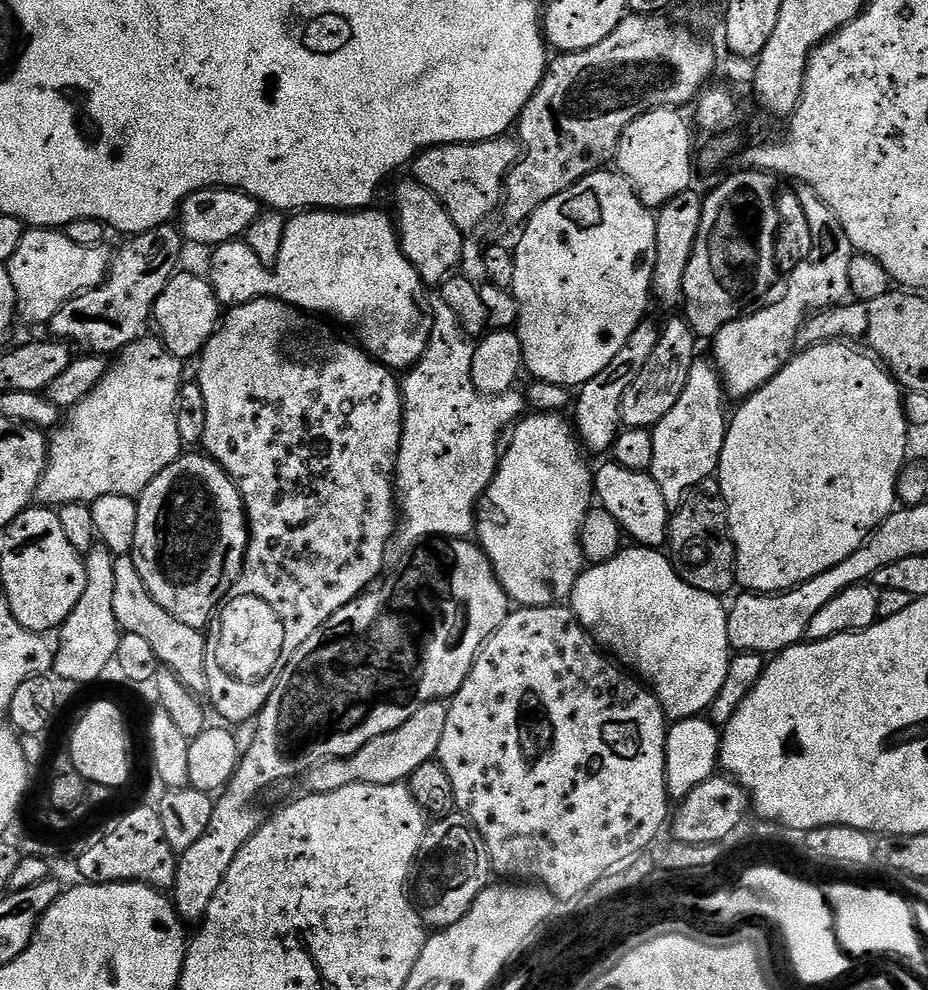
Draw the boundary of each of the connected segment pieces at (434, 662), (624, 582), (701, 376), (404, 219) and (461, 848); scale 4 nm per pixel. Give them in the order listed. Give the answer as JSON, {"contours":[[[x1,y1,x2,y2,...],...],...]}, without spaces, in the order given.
{"contours":[[[432,538,421,543,417,548,420,549,397,572,390,573,384,581,381,579,367,592,363,592,356,599,350,601,349,604,342,606,342,610,335,612,323,626,314,630,314,634,310,634,310,638,306,638,306,642,302,642,302,646,298,646,298,650,285,659,272,684,272,696,264,703,264,709,260,711,259,716,255,717,256,733,252,736,252,745,245,752,243,749,236,766,236,773,232,775,232,781,228,783,227,788,219,793,214,806,214,814,210,818,210,826,206,826,206,834,202,834,202,838,198,838,198,842,194,842,194,846,190,846,190,850,179,853,176,865,176,882,174,885,176,896,174,895,174,903,176,913,180,915,181,921,203,921,214,894,218,894,218,886,222,886,222,882,226,878,226,870,230,870,230,862,234,862,234,858,238,858,238,850,242,850,242,846,246,846,246,842,250,842,250,838,264,823,265,813,248,812,248,803,263,788,268,788,271,784,280,784,283,780,293,779,292,781,295,781,314,766,318,766,327,760,344,760,348,756,353,756,355,752,362,750,362,746,366,746,366,742,370,742,370,738,378,738,378,734,398,730,398,726,402,726,402,722,406,722,406,718,410,718,410,714,414,714,414,710,418,710,426,702,431,700,447,701,455,696,456,691,462,686,462,682,466,682,466,678,476,661,476,655,479,654,486,638,490,638,490,634,494,634,494,630,498,630,498,626,502,626,502,622,506,622,510,611,508,595,492,572,490,558,486,558,486,554,481,550,479,543,468,538]],[[643,546,631,547,625,547,617,556,610,558,606,562,585,567,584,571,580,573,578,582,574,586,570,597,571,610,578,618,578,622,584,628,584,631,592,637,593,641,601,649,611,653,613,657,620,656,621,661,619,660,619,663,625,669,635,673,655,694,656,701,664,708,669,721,675,722,677,720,690,720,699,717,701,714,707,713,712,707,714,698,718,698,718,690,722,690,722,682,726,682,726,670,730,666,734,655,733,649,728,647,728,608,726,604,723,604,725,601,721,597,711,596,702,590,694,590,694,586,687,584,676,573,676,568,673,566,671,559,663,551]],[[697,358,694,366,690,366,690,378,686,378,686,390,674,402,674,407,666,418,662,418,656,427,651,429,654,438,654,462,650,474,654,482,658,482,658,490,662,490,662,498,666,498,666,506,675,510,678,505,688,497,688,493,698,486,698,482,713,479,720,467,720,455,724,445,724,433,726,431,726,412,724,416,724,383,720,381,720,373,715,364,708,358]],[[407,178,396,188,396,212,394,219,400,234,400,248,406,258,418,270,421,280,428,286,439,286,457,271,464,256,465,233,454,226,454,218,442,202,424,184]],[[453,814,427,829,410,877,410,895,425,929,439,930,458,922,470,910,474,898,493,879,492,860,480,831,468,817]]]}

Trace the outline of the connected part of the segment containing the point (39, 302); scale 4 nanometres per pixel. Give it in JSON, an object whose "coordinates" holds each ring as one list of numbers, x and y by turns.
{"coordinates":[[29,227,14,258,6,262,10,282,14,282,19,319,25,325,47,325,66,302,89,292,91,288,99,288,108,276,110,252,106,249,104,246,78,246,78,242,70,242,67,234,60,230]]}

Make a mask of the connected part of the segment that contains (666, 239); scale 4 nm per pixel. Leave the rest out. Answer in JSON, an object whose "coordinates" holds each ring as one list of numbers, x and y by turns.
{"coordinates":[[691,191,670,198,655,213,656,218,656,261,652,275,652,296,664,308,679,309,682,304,686,266,690,266,690,258,694,254,694,246,698,238,698,226,702,222,703,199,692,196]]}

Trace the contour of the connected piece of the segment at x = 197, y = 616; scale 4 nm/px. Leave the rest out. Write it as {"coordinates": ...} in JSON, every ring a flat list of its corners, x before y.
{"coordinates":[[182,454,140,493,137,533,130,555,154,602,158,602,166,614,174,614,178,622,204,630,212,623,224,597,242,574,248,549,248,515,244,512,242,494,238,486,234,486,230,474,222,470,217,460,211,460,207,454,199,455]]}

